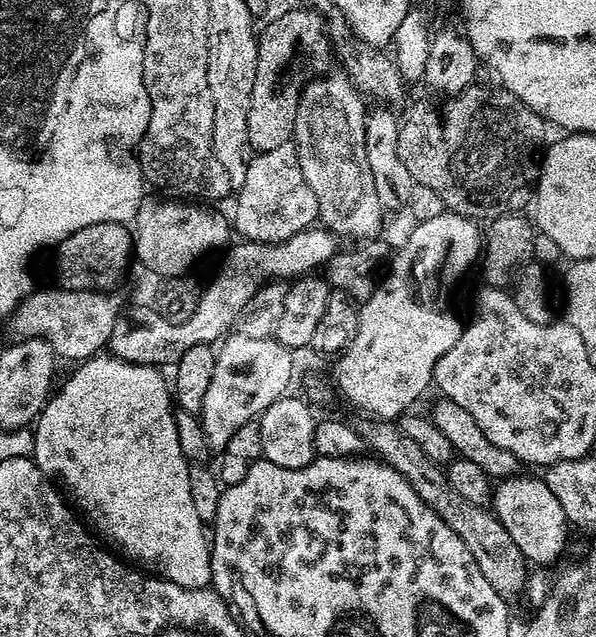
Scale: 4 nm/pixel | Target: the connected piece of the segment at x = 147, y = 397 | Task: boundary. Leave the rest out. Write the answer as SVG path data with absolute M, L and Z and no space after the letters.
M96 356L88 358L71 374L71 379L63 387L56 389L47 404L40 412L33 426L35 435L35 453L33 461L42 466L43 473L52 479L64 482L73 493L79 497L79 502L95 517L95 522L103 530L111 533L115 542L120 542L135 558L144 562L144 567L150 568L158 577L166 578L167 581L184 586L186 590L202 590L211 586L211 552L209 538L203 535L205 523L197 516L194 507L193 496L190 495L190 472L189 459L182 452L181 440L178 436L178 424L176 411L173 408L173 394L169 389L169 382L162 378L160 371L154 366L138 366L132 362L123 362L114 356Z

